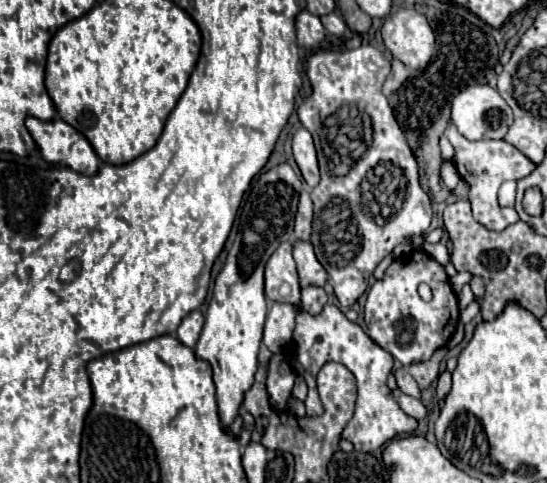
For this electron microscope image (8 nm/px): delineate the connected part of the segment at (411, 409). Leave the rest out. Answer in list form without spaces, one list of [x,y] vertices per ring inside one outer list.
[[[396,388],[396,390],[394,390],[394,400],[398,402],[398,406],[400,406],[408,416],[412,416],[412,418],[416,418],[416,420],[426,418],[426,408],[424,408],[424,404],[422,404],[418,398],[406,396],[406,394],[402,394],[402,392]]]

